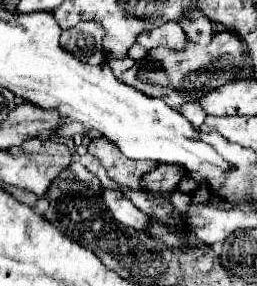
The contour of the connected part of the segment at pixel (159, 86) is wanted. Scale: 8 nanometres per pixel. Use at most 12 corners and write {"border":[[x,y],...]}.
{"border":[[241,40],[153,50],[123,84],[171,108],[233,80]]}

